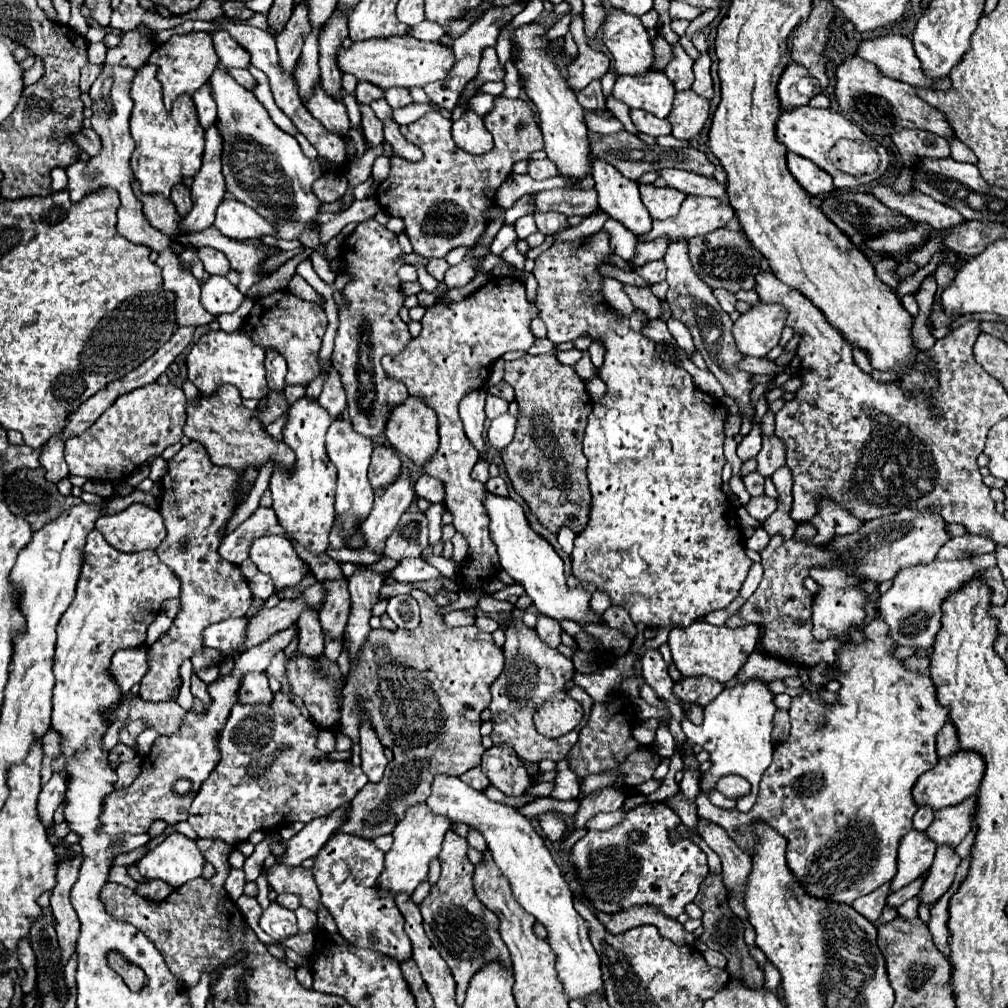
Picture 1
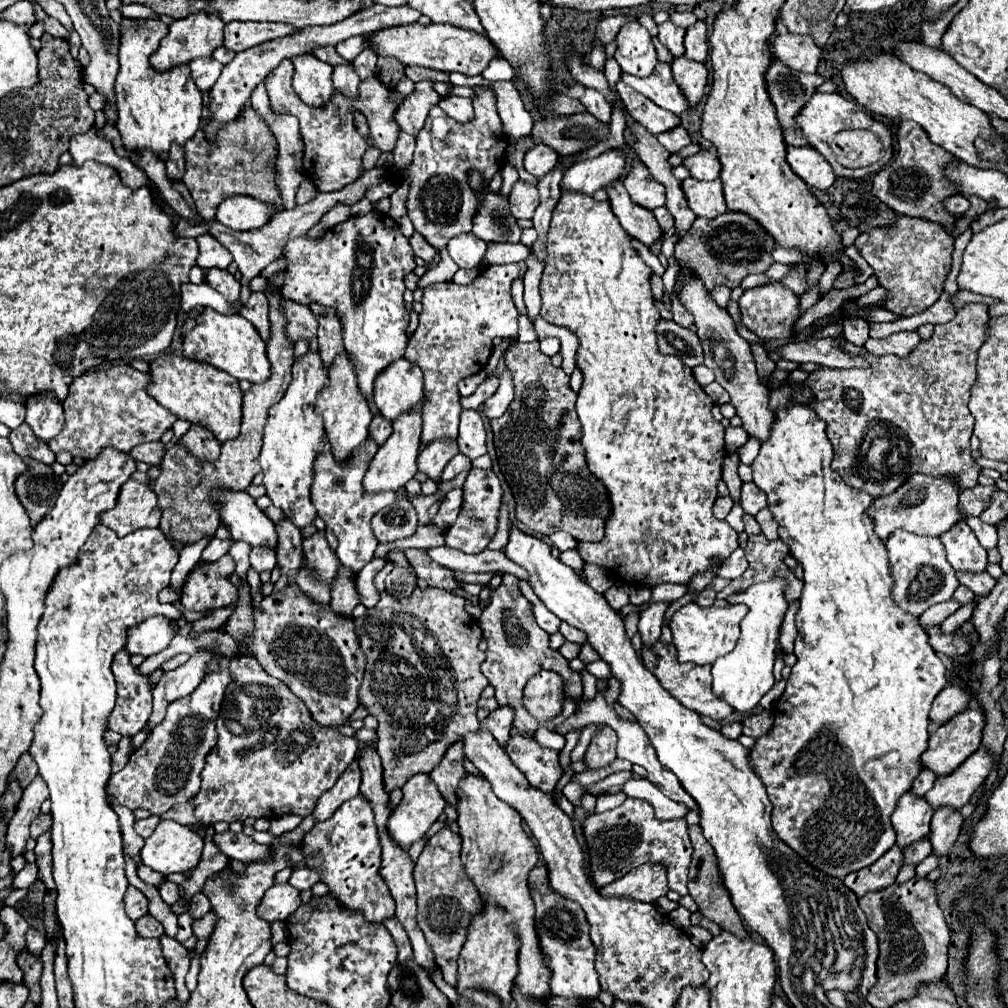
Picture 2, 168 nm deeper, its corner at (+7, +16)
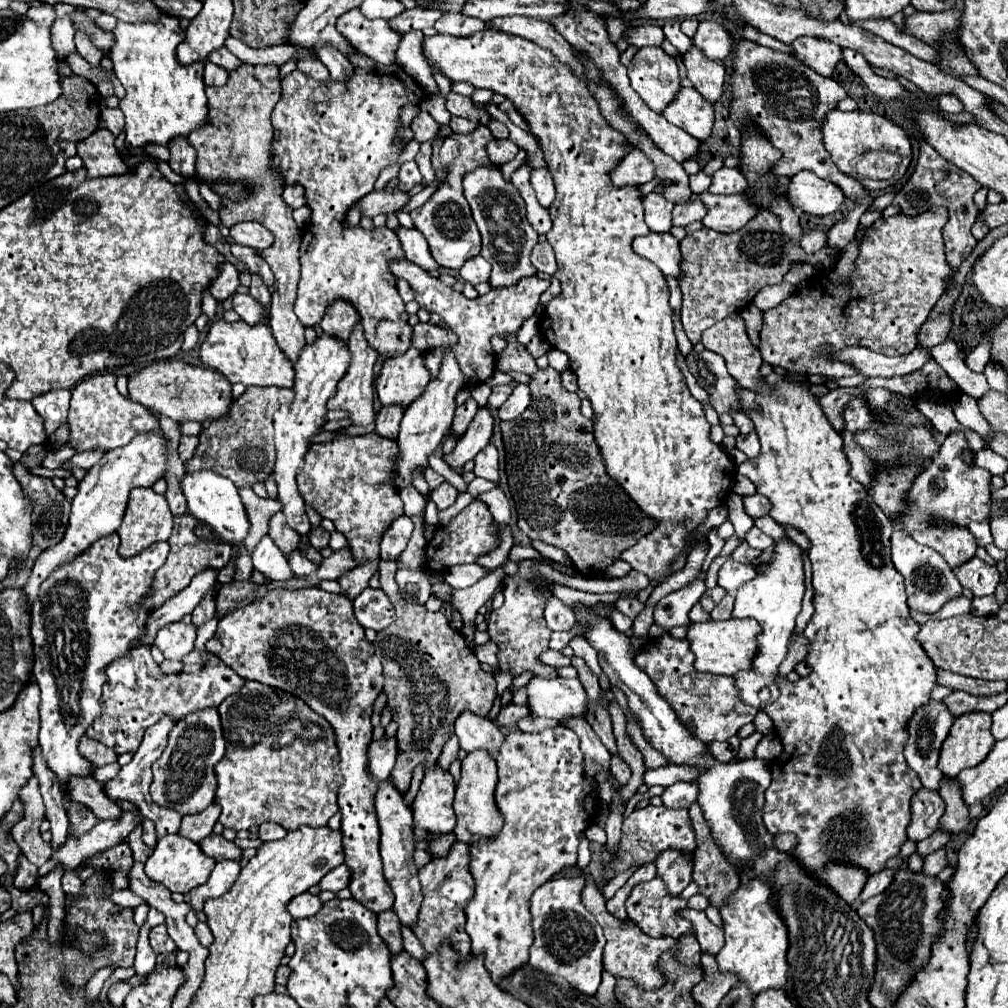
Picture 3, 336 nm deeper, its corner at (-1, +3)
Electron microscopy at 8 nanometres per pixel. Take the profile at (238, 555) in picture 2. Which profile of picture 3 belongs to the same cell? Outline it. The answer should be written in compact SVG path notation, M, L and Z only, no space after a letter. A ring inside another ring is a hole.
M240 489L240 497L246 505L246 513L250 517L250 533L244 541L244 547L248 549L248 553L254 551L254 545L258 545L258 541L268 533L268 521L274 513L278 513L282 509L278 499L262 499L258 497L252 489Z

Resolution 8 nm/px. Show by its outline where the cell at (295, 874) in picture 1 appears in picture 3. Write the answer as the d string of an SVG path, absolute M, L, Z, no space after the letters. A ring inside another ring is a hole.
M210 835L204 841L200 841L198 845L202 851L206 851L206 855L210 855L216 861L222 861L222 859L240 861L242 859L242 849L236 843L224 839L222 835Z

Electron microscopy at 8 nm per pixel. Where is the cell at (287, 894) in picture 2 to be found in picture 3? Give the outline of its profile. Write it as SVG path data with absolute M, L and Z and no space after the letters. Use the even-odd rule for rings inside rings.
M300 893L288 903L288 911L292 913L292 919L312 917L318 913L320 907L322 907L322 901L318 899L318 895L312 895L312 893Z

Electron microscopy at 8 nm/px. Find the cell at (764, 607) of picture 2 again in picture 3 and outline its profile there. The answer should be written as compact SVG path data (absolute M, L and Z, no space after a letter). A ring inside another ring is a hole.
M792 541L776 543L774 559L768 561L768 567L736 591L732 616L735 618L739 616L739 612L742 612L744 617L756 619L762 627L762 633L756 637L758 649L750 669L738 671L734 675L734 687L738 689L742 703L756 707L758 710L778 699L778 685L776 685L778 667L788 655L788 645L794 633L796 615L802 609L802 597L804 597L804 567L800 553L802 553L800 547Z

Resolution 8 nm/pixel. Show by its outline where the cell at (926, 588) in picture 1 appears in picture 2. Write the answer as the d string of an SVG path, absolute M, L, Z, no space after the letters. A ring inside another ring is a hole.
M896 530L886 540L886 548L894 576L894 600L904 612L920 616L930 606L950 600L954 590L960 586L960 582L956 580L956 572L946 560L946 550L942 548L942 542L938 538Z

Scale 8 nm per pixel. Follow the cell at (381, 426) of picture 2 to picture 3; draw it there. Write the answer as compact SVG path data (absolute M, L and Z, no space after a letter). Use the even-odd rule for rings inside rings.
M398 405L382 407L380 413L376 415L376 433L388 439L396 439L402 415L404 415L404 409Z

